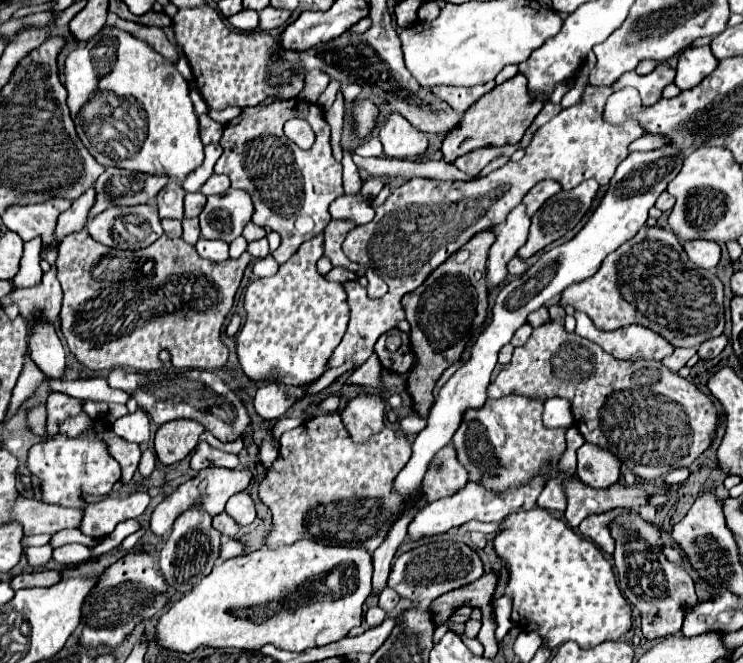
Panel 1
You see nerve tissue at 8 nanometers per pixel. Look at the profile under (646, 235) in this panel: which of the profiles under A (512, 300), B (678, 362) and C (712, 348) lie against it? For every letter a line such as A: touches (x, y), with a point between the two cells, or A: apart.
A: touches (602, 261)
B: touches (686, 347)
C: touches (709, 339)

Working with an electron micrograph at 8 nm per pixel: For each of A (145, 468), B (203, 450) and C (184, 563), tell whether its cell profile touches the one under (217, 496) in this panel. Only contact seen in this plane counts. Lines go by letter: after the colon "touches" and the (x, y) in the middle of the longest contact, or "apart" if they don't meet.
A: apart
B: touches (218, 466)
C: touches (184, 511)

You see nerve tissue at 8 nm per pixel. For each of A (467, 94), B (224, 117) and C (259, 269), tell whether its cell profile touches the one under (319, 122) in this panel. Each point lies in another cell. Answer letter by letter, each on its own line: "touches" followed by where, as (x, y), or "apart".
A: apart
B: touches (234, 117)
C: touches (275, 259)

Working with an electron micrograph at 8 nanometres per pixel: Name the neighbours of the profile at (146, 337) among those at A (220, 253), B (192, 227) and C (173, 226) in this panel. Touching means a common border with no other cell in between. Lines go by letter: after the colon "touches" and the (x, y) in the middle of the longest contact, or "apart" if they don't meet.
A: touches (206, 258)
B: touches (187, 241)
C: touches (171, 237)

